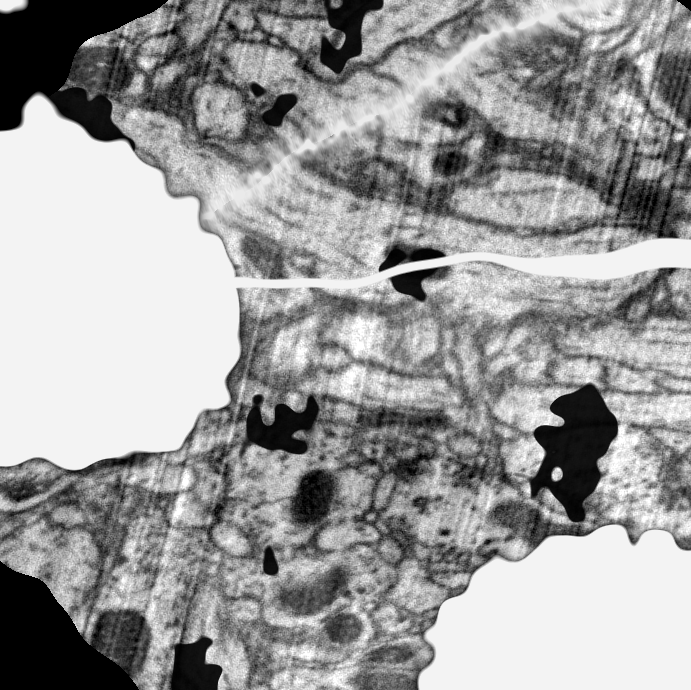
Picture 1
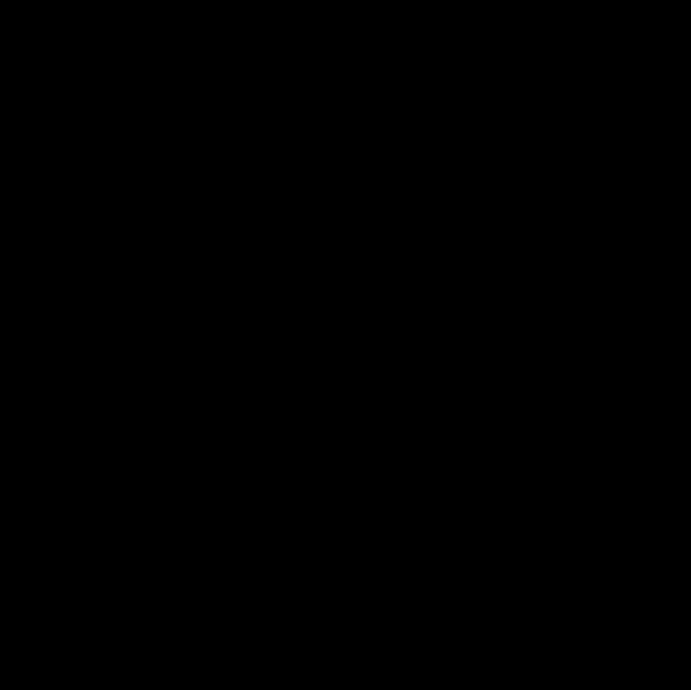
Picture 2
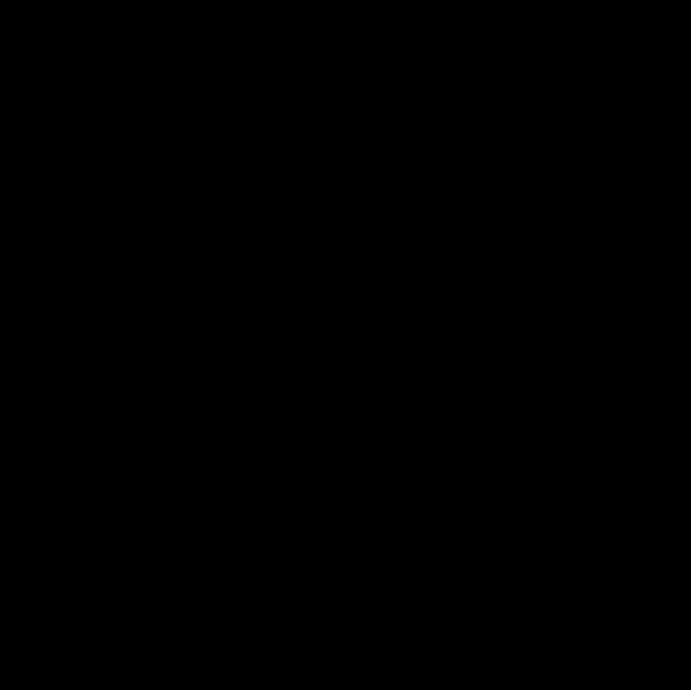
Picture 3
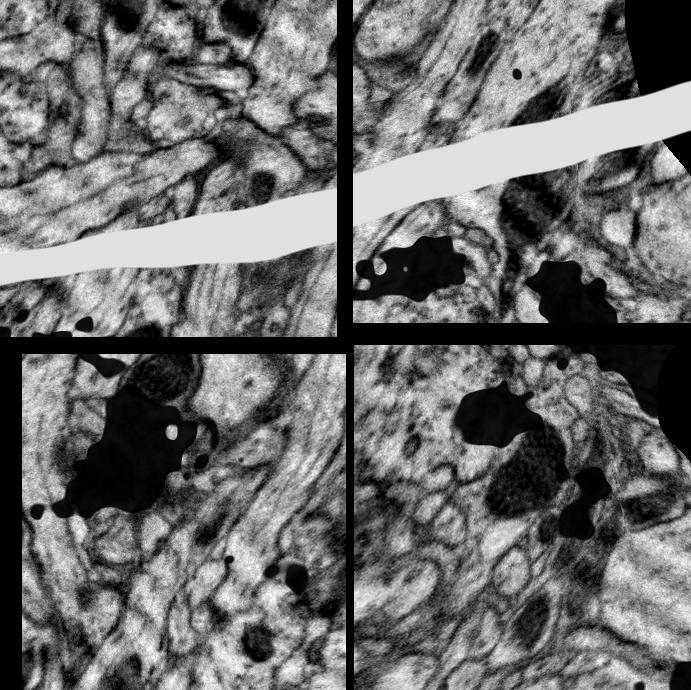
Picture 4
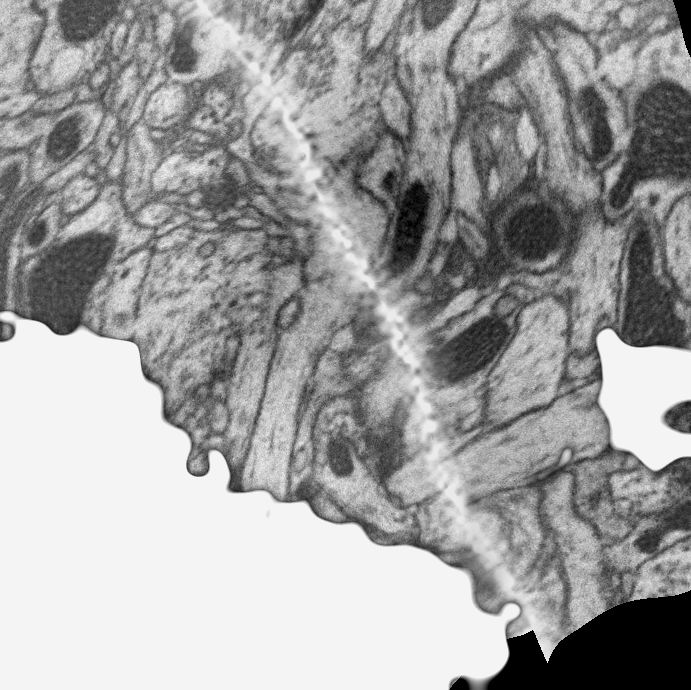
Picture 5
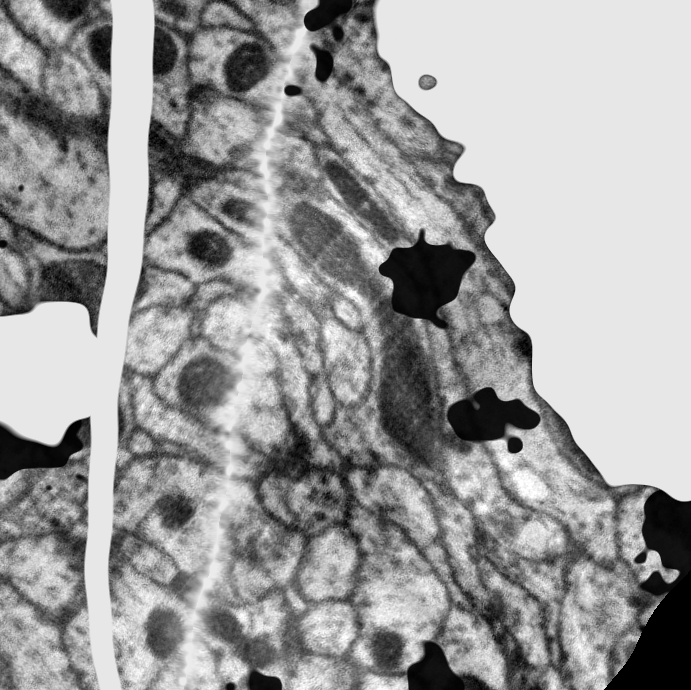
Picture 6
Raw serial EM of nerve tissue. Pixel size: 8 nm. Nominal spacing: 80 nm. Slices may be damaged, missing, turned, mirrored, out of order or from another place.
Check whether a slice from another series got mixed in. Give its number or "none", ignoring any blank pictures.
6

